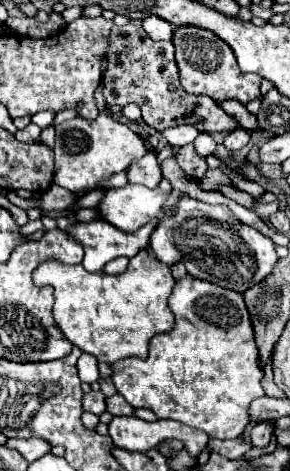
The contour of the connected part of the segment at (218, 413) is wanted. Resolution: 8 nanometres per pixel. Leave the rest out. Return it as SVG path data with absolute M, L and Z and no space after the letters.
M186 274L184 278L176 280L174 290L168 298L168 306L176 318L174 328L152 338L150 354L146 360L124 358L118 362L120 370L116 374L114 362L112 380L116 390L128 400L128 404L132 404L134 408L148 408L158 418L178 420L190 428L204 430L210 438L218 440L238 438L248 424L250 402L264 396L264 390L260 386L262 370L258 366L258 350L244 298L234 290L220 288L212 282Z

